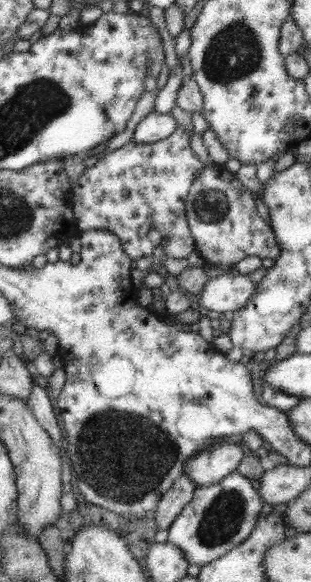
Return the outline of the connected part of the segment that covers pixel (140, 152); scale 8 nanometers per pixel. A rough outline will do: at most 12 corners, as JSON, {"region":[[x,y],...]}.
{"region":[[178,125],[131,140],[72,186],[80,232],[110,230],[138,264],[140,233],[162,257],[195,241],[186,198],[203,163]]}

